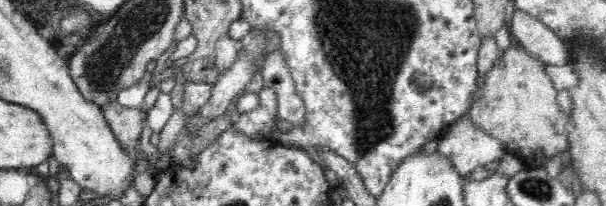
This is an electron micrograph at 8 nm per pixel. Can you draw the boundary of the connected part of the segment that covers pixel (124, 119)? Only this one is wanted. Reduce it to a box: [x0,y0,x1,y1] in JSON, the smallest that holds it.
[101,99,146,157]

